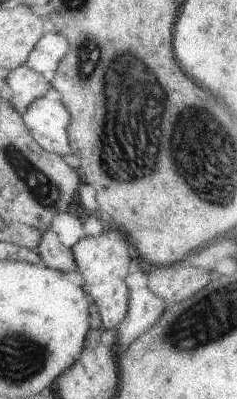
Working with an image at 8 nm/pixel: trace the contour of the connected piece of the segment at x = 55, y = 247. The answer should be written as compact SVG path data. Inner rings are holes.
M53 230L42 232L42 237L36 250L40 254L41 263L44 266L62 272L77 271L77 263L73 257L72 250L58 240L58 235Z

